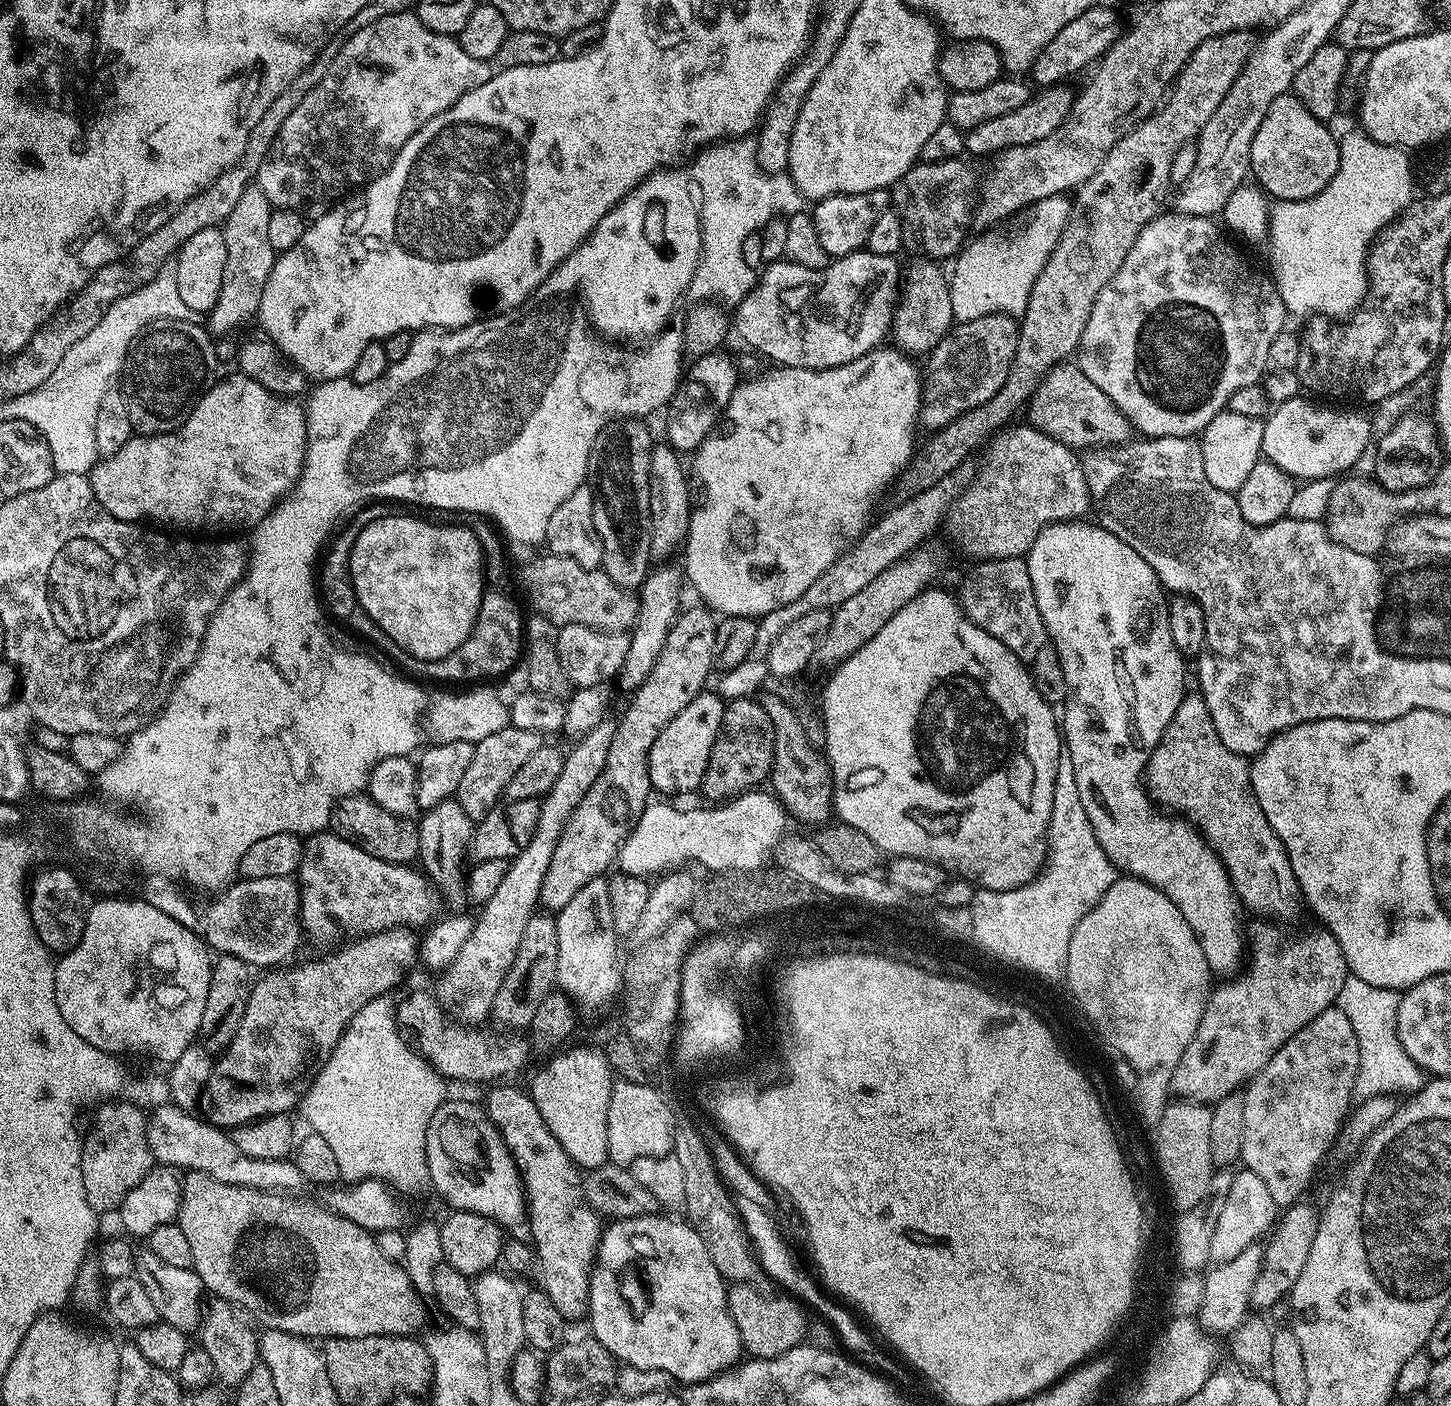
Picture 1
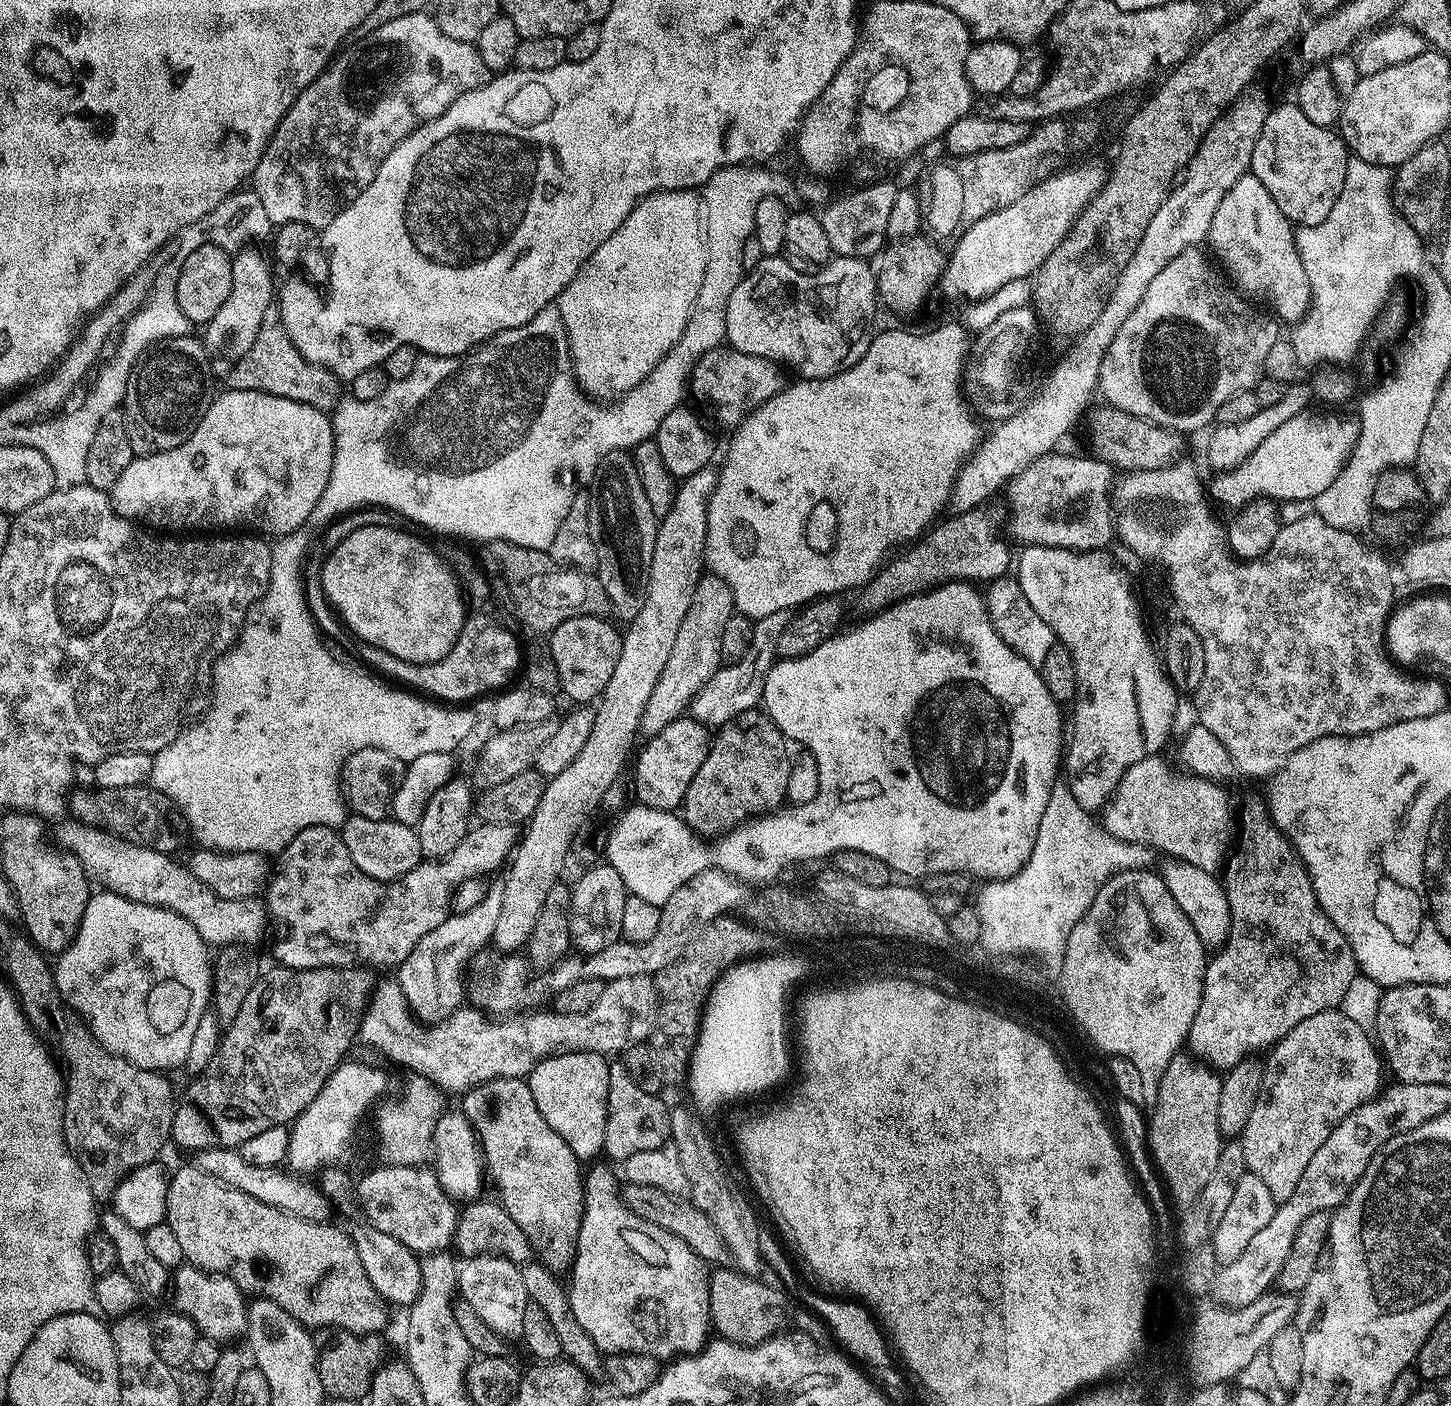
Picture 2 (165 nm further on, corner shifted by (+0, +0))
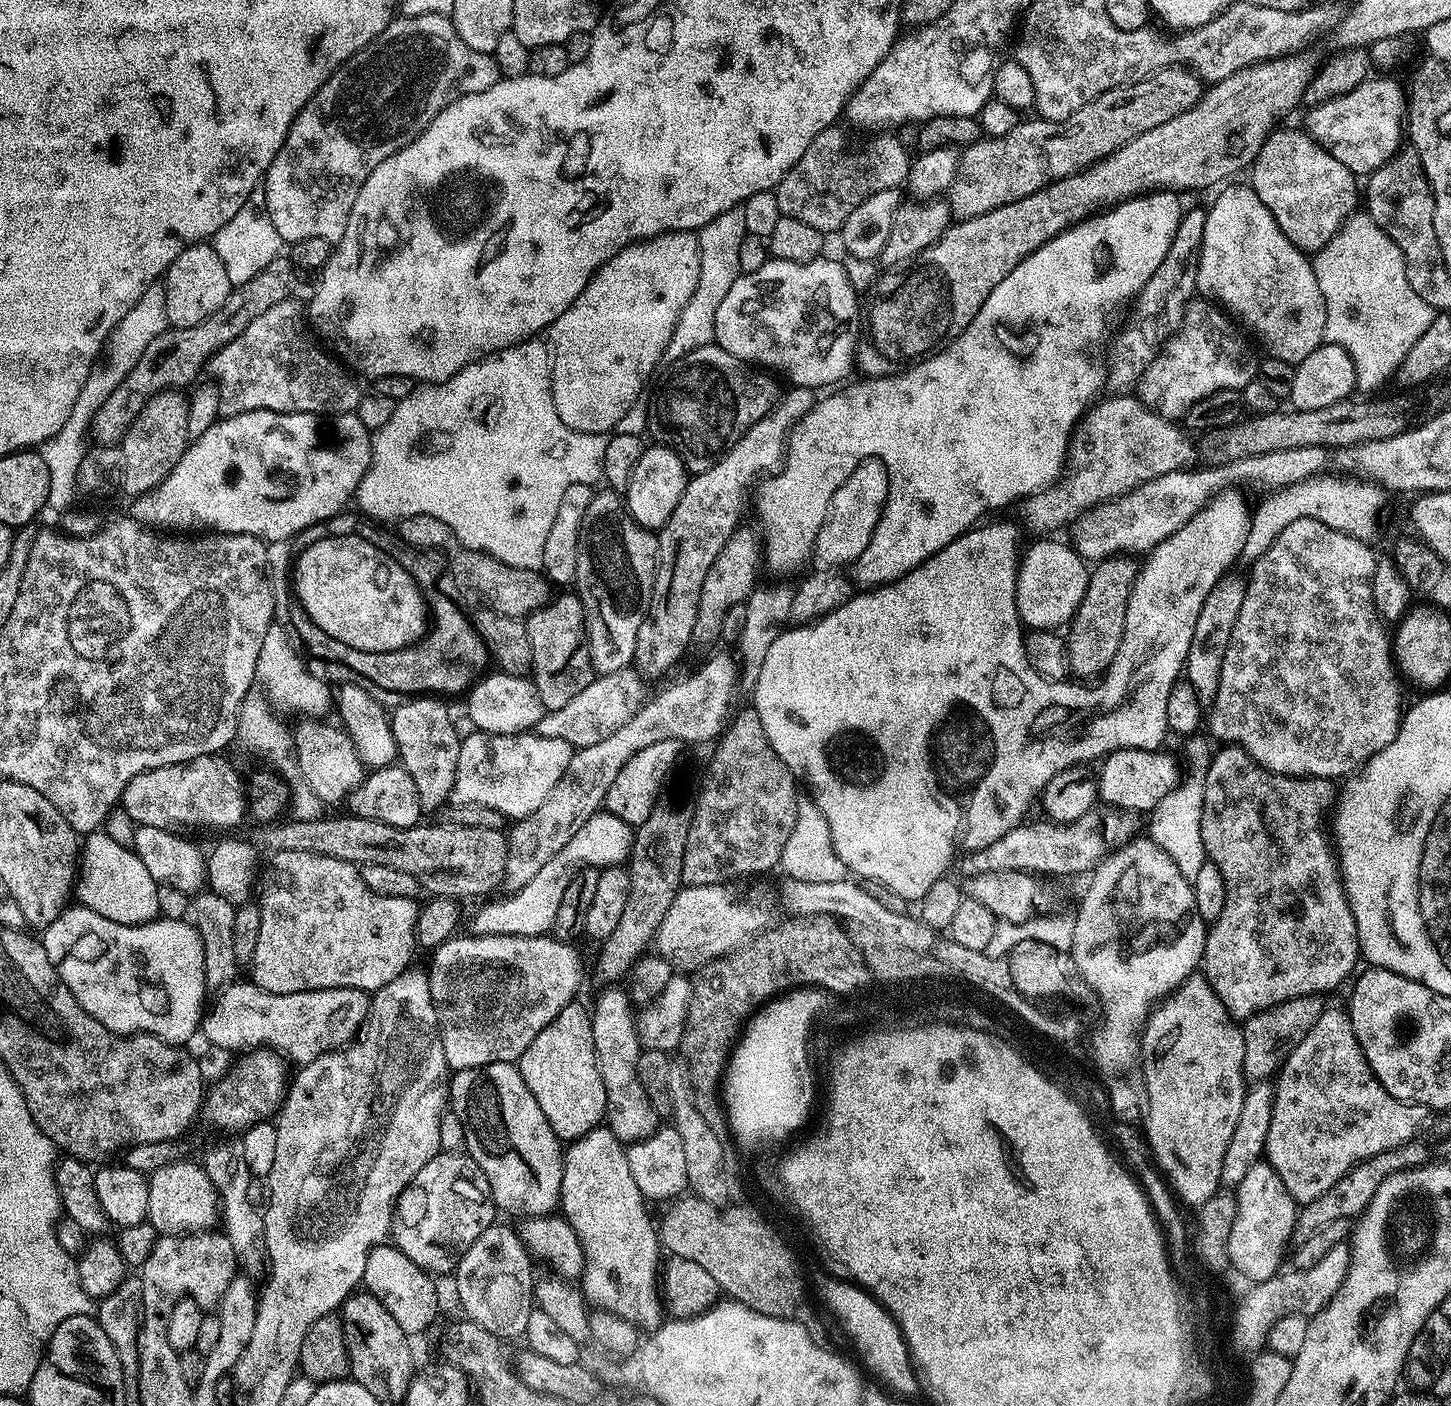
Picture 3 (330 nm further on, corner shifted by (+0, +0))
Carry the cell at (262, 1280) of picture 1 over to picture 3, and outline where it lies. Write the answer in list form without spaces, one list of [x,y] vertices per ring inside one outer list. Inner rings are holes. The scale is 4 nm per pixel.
[[[184,1163],[167,1164],[148,1176],[150,1206],[147,1221],[160,1236],[178,1236],[183,1232],[207,1232],[217,1227],[222,1216],[220,1196],[216,1193],[214,1182],[210,1182],[199,1163]]]

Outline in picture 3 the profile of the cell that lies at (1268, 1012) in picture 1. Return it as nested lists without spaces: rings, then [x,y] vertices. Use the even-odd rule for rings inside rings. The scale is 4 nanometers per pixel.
[[[1235,746],[1221,747],[1210,762],[1209,774],[1206,775],[1205,802],[1202,805],[1202,846],[1205,857],[1214,866],[1218,866],[1218,870],[1222,870],[1222,882],[1226,882],[1226,906],[1222,906],[1222,914],[1218,914],[1218,918],[1211,921],[1207,929],[1204,938],[1202,975],[1210,982],[1222,1006],[1237,1022],[1248,1020],[1254,1014],[1265,1012],[1267,1008],[1278,1006],[1290,998],[1329,994],[1328,992],[1334,991],[1348,975],[1351,977],[1357,971],[1356,960],[1361,959],[1361,954],[1354,914],[1350,910],[1344,887],[1340,883],[1337,859],[1330,851],[1329,839],[1327,842],[1323,830],[1320,829],[1320,814],[1324,807],[1327,804],[1329,807],[1334,800],[1334,784],[1333,788],[1332,784],[1333,781],[1328,778],[1280,776],[1276,772],[1266,770],[1261,764],[1255,764],[1242,749]]]

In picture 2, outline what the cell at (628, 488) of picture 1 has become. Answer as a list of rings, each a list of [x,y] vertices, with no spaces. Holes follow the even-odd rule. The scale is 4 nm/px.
[[[627,451],[611,452],[602,458],[587,493],[590,538],[596,551],[594,575],[602,582],[602,590],[606,590],[611,615],[617,621],[631,622],[638,618],[638,610],[646,602],[658,517],[650,510],[646,490],[642,490]]]

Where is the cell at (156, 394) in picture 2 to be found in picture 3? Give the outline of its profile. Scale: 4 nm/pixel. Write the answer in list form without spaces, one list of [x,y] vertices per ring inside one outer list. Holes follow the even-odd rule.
[[[183,391],[158,392],[142,406],[138,418],[134,418],[119,445],[124,455],[122,488],[125,493],[129,492],[129,497],[135,498],[157,488],[182,458],[190,443],[187,434],[188,404],[189,397]]]

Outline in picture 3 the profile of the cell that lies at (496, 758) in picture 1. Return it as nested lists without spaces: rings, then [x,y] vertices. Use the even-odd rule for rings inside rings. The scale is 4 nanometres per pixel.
[[[631,667],[617,672],[606,672],[597,675],[596,679],[586,686],[575,698],[570,698],[566,706],[553,712],[545,712],[535,726],[535,733],[546,738],[562,738],[572,744],[573,749],[584,748],[602,741],[614,734],[620,726],[635,715],[642,705],[640,698],[640,680]]]

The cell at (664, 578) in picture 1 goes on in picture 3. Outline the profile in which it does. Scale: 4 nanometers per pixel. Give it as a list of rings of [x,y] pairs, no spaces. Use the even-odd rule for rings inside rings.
[[[789,387],[776,407],[754,422],[742,439],[717,458],[710,470],[702,470],[689,479],[686,490],[682,490],[682,498],[678,498],[678,506],[674,506],[674,514],[670,514],[658,532],[660,555],[656,562],[656,581],[636,643],[634,668],[637,673],[647,677],[670,671],[672,664],[683,658],[688,644],[693,643],[694,618],[698,618],[698,594],[702,594],[702,582],[710,566],[714,566],[718,550],[726,546],[741,523],[740,511],[744,508],[744,491],[748,483],[752,479],[755,481],[763,469],[771,471],[783,461],[788,433],[793,424],[812,409],[817,399],[813,389]]]

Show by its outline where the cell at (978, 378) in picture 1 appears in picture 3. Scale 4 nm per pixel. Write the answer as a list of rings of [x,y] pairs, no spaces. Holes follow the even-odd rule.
[[[1192,208],[1183,213],[1178,222],[1178,230],[1166,250],[1166,258],[1162,258],[1162,263],[1158,265],[1158,270],[1150,274],[1150,280],[1142,286],[1142,290],[1137,292],[1131,301],[1132,313],[1128,316],[1128,321],[1124,324],[1124,329],[1116,336],[1116,341],[1112,344],[1112,357],[1108,360],[1108,372],[1106,368],[1106,388],[1112,394],[1124,394],[1129,391],[1128,388],[1137,383],[1140,375],[1144,373],[1146,366],[1150,364],[1153,357],[1157,354],[1157,349],[1163,345],[1169,336],[1173,335],[1180,327],[1180,322],[1184,317],[1184,309],[1188,301],[1196,292],[1196,271],[1200,261],[1200,251],[1202,250],[1202,230],[1206,226],[1204,217],[1205,209]]]

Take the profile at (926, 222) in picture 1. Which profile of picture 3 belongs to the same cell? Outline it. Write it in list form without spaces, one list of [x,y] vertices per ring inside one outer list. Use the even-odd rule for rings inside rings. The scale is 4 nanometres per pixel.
[[[1173,66],[1159,68],[1133,84],[1123,84],[1120,88],[1110,90],[1094,102],[1082,106],[1082,110],[1070,114],[1070,118],[1065,120],[1021,119],[1020,124],[1014,126],[1014,130],[1010,130],[1010,134],[981,138],[976,144],[959,153],[960,161],[952,185],[948,187],[946,193],[948,209],[957,221],[962,221],[981,216],[990,210],[998,210],[998,206],[1018,202],[1018,198],[1026,198],[1034,194],[1045,184],[1052,184],[1056,180],[1074,175],[1081,168],[1089,168],[1091,164],[1105,160],[1107,156],[1126,146],[1126,142],[1138,138],[1138,134],[1146,134],[1146,130],[1154,130],[1154,126],[1162,126],[1162,122],[1170,122],[1170,118],[1178,118],[1178,114],[1190,110],[1190,106],[1197,104],[1201,95],[1200,77],[1183,66]]]

